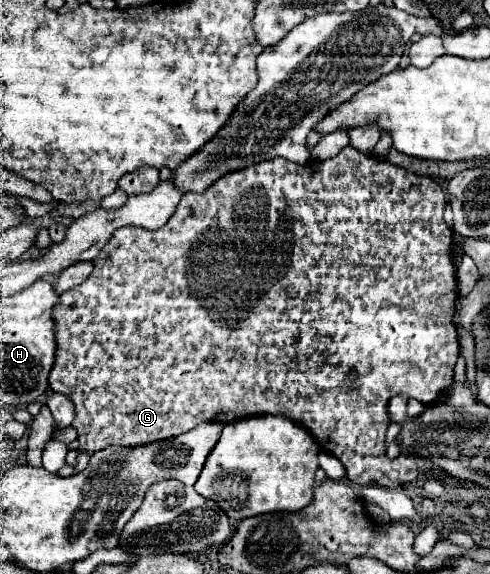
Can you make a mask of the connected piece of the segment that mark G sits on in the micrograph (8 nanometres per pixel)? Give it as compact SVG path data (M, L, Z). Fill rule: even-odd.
M348 145L336 157L326 161L308 161L306 165L296 165L288 159L276 157L234 171L218 179L202 195L186 193L176 213L162 229L116 229L112 239L94 259L94 271L90 277L82 285L64 291L54 309L58 351L48 381L52 391L70 397L76 407L72 427L78 431L80 449L94 453L106 445L136 447L176 437L202 421L230 423L248 415L278 413L306 427L316 437L320 447L344 465L352 483L368 485L372 481L382 487L398 487L414 481L418 477L414 459L406 455L394 461L386 459L384 417L388 417L388 401L394 395L406 395L428 405L452 385L454 363L460 355L458 333L452 323L458 299L458 279L452 259L452 229L442 217L444 201L446 195L432 177L408 173L406 169L400 169L388 161L358 153L358 149ZM348 371L358 373L356 387L346 383Z

